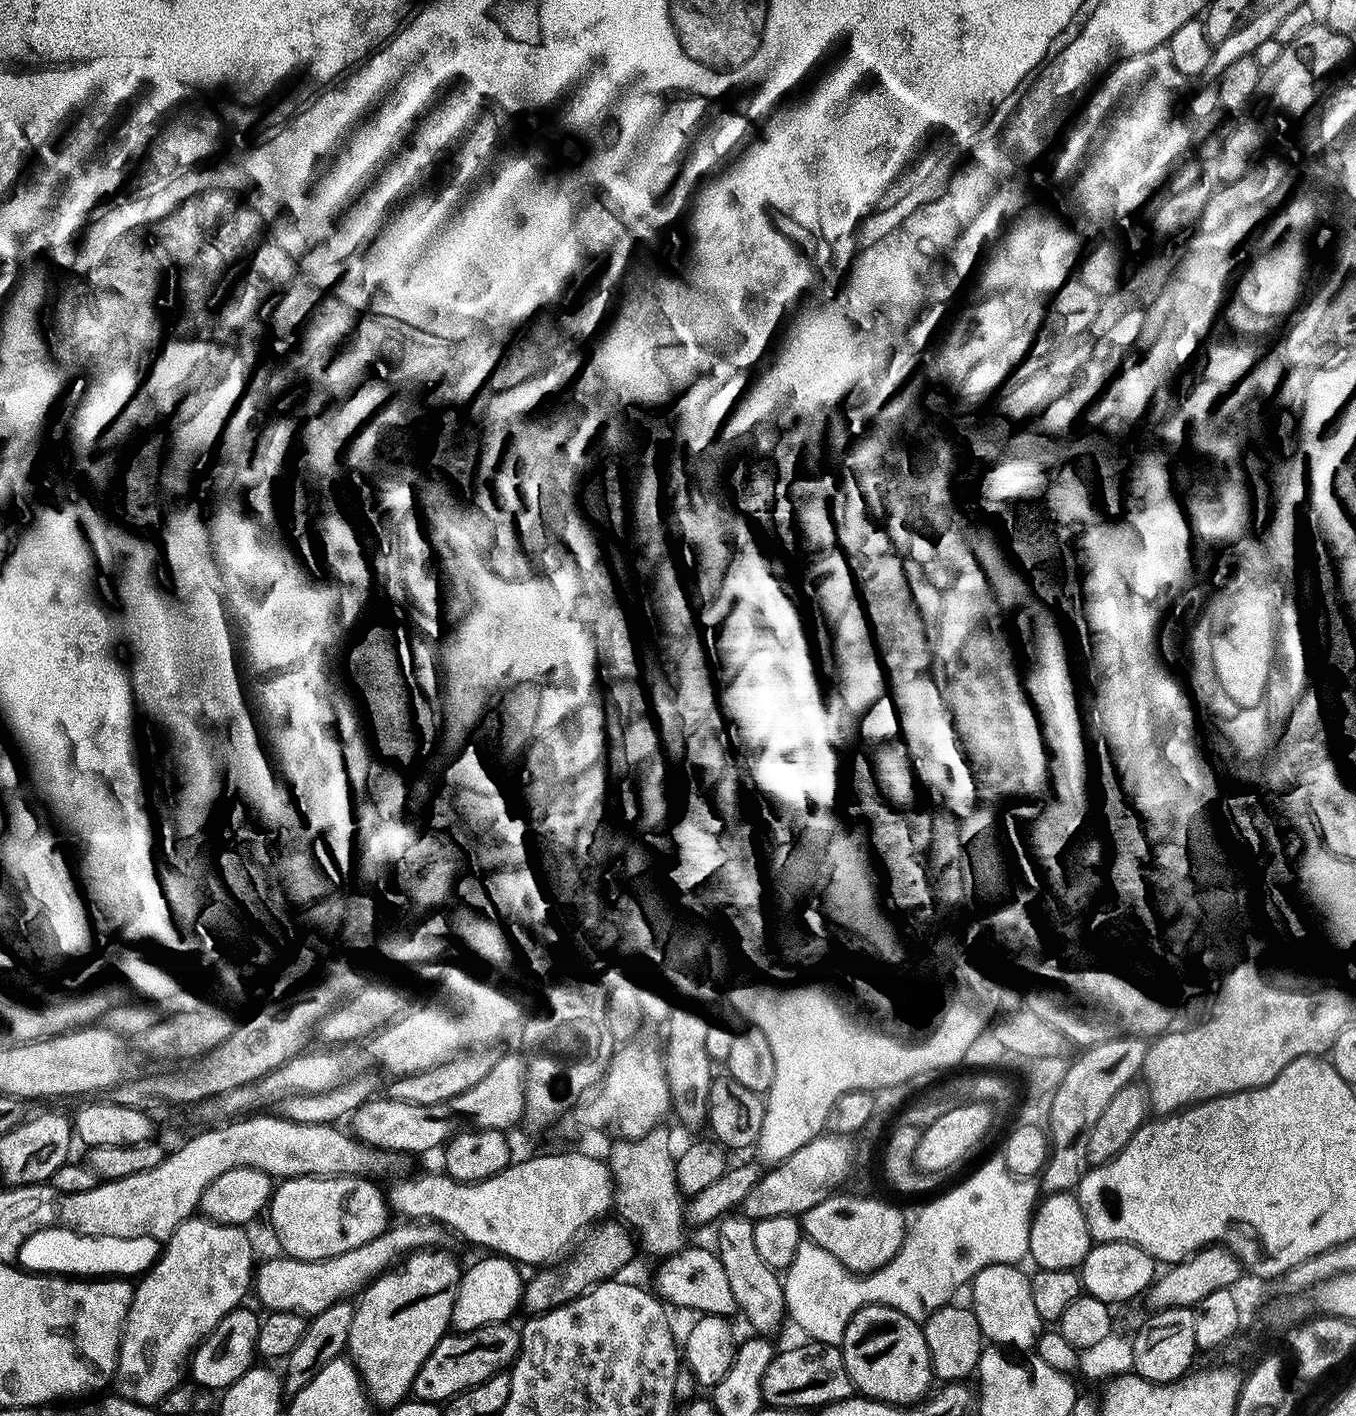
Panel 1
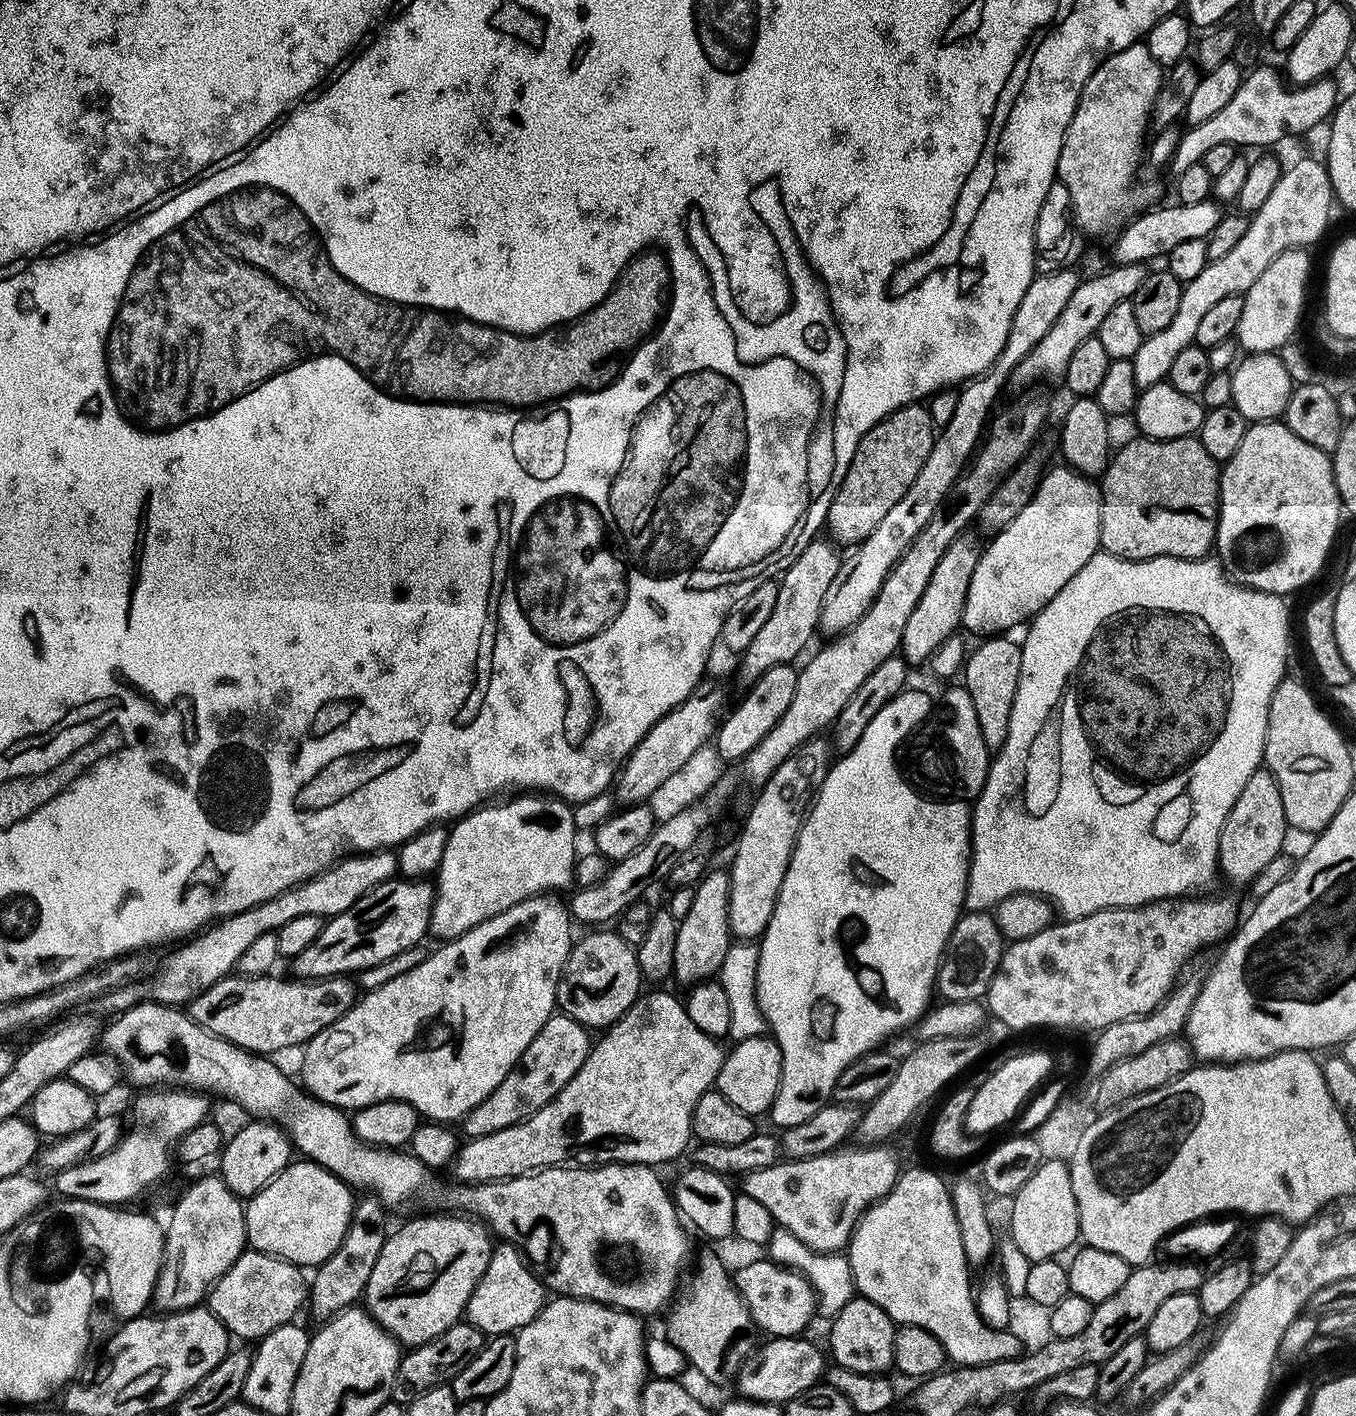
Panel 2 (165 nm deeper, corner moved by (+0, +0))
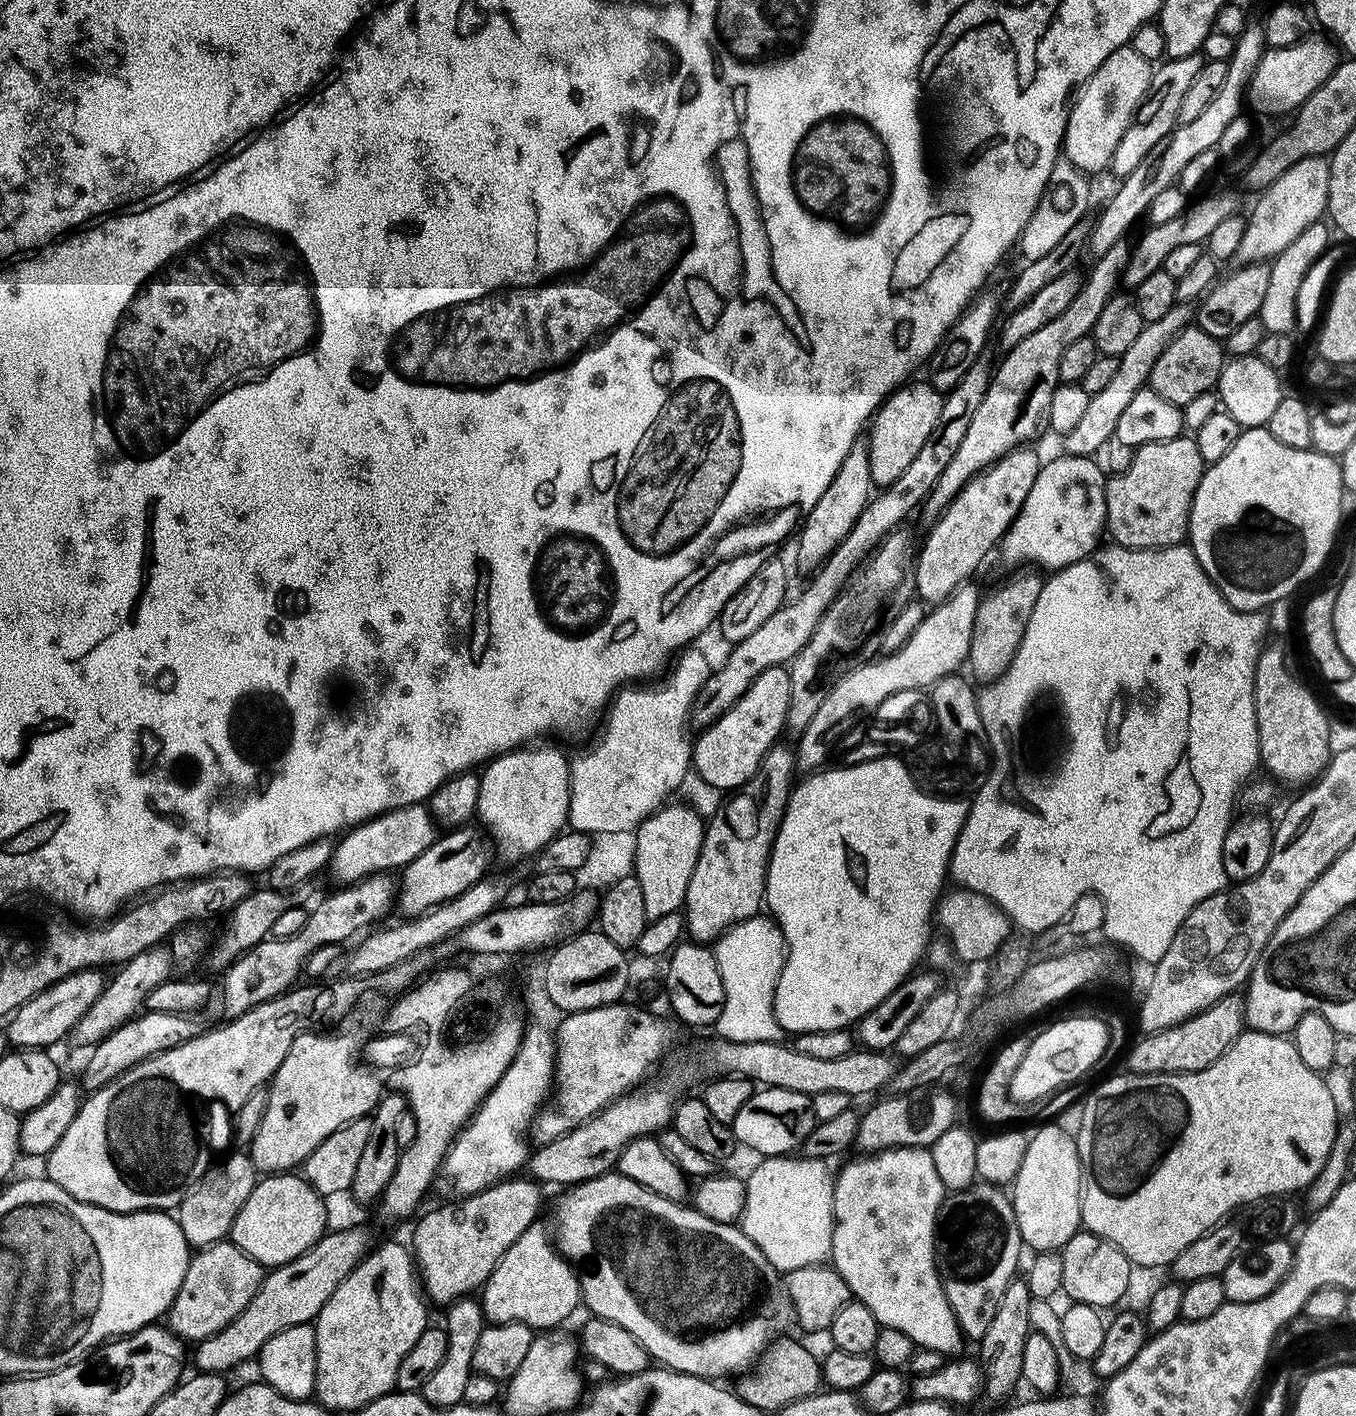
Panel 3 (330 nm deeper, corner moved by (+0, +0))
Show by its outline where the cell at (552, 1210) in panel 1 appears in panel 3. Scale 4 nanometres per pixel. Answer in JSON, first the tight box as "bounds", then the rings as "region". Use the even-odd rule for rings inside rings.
{"bounds":[551,1170,797,1378],"region":[[[619,1170],[605,1171],[604,1175],[597,1176],[595,1180],[583,1180],[581,1184],[571,1185],[556,1200],[556,1205],[552,1208],[552,1228],[551,1235],[554,1237],[557,1252],[565,1260],[573,1265],[580,1266],[584,1263],[586,1267],[592,1268],[592,1276],[586,1274],[580,1276],[580,1294],[583,1307],[589,1308],[591,1315],[598,1320],[609,1320],[622,1330],[634,1334],[634,1338],[648,1352],[649,1357],[657,1365],[663,1366],[674,1372],[685,1372],[691,1376],[702,1376],[705,1378],[720,1378],[716,1376],[728,1376],[731,1372],[735,1374],[745,1373],[752,1362],[761,1359],[761,1356],[768,1351],[770,1345],[789,1335],[788,1332],[797,1323],[796,1312],[792,1309],[792,1300],[788,1296],[788,1290],[781,1273],[776,1271],[776,1267],[768,1261],[750,1242],[748,1235],[743,1228],[736,1224],[723,1224],[714,1222],[706,1218],[697,1208],[685,1206],[675,1200],[667,1200],[658,1194],[651,1192],[646,1186],[626,1178]]]}

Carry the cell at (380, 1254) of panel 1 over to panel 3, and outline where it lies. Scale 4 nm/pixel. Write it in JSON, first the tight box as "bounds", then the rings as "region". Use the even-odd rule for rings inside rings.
{"bounds":[166,1242,265,1342],"region":[[[221,1242],[199,1249],[189,1259],[186,1278],[182,1278],[182,1286],[166,1313],[167,1327],[185,1342],[199,1342],[213,1336],[246,1310],[265,1275],[264,1265],[250,1258],[237,1244]]]}

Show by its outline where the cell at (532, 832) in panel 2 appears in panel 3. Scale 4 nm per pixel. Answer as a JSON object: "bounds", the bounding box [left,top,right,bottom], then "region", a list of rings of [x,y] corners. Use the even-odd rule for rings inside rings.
{"bounds":[474,744,572,860],"region":[[[552,744],[521,746],[494,756],[483,765],[484,773],[480,776],[480,789],[474,792],[476,816],[485,824],[487,835],[494,841],[494,848],[508,860],[531,858],[551,842],[555,836],[565,831],[568,824],[568,807],[570,806],[570,782],[572,770],[570,756]]]}

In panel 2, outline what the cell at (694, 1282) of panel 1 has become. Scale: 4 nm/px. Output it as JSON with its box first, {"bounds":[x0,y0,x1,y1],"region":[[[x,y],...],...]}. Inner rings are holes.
{"bounds":[734,1258,818,1337],"region":[[[771,1258],[764,1260],[752,1260],[749,1264],[741,1266],[737,1272],[734,1272],[734,1283],[739,1290],[740,1296],[744,1299],[744,1304],[748,1307],[748,1313],[752,1316],[753,1325],[757,1329],[768,1332],[769,1337],[777,1336],[800,1336],[808,1328],[808,1323],[815,1316],[818,1316],[818,1301],[816,1291],[812,1289],[812,1283],[804,1277],[803,1274],[796,1271],[795,1268],[785,1268],[784,1265],[776,1263]]]}

